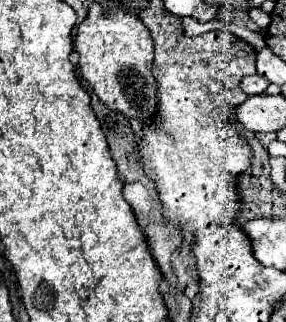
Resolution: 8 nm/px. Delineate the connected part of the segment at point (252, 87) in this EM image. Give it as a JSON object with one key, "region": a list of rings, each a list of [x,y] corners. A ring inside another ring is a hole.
{"region":[[[253,74],[253,76],[245,76],[243,78],[243,90],[245,90],[245,94],[263,94],[265,90],[267,90],[267,86],[269,86],[269,82],[263,78],[263,76],[259,76],[259,74]]]}

